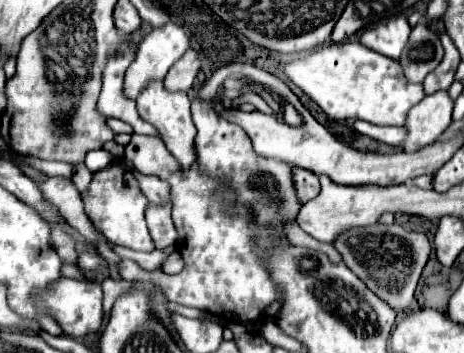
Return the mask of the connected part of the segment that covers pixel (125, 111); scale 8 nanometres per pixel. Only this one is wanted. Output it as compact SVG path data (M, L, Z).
M129 36L127 46L121 46L119 50L111 52L107 66L103 68L103 90L97 100L97 110L99 110L99 114L103 114L107 118L119 118L119 120L131 124L135 134L157 136L157 130L151 124L147 124L145 120L141 120L141 116L137 114L135 102L131 102L123 96L123 76L125 76L125 70L129 68L129 64L135 60L137 48L139 48L139 44L133 42Z

